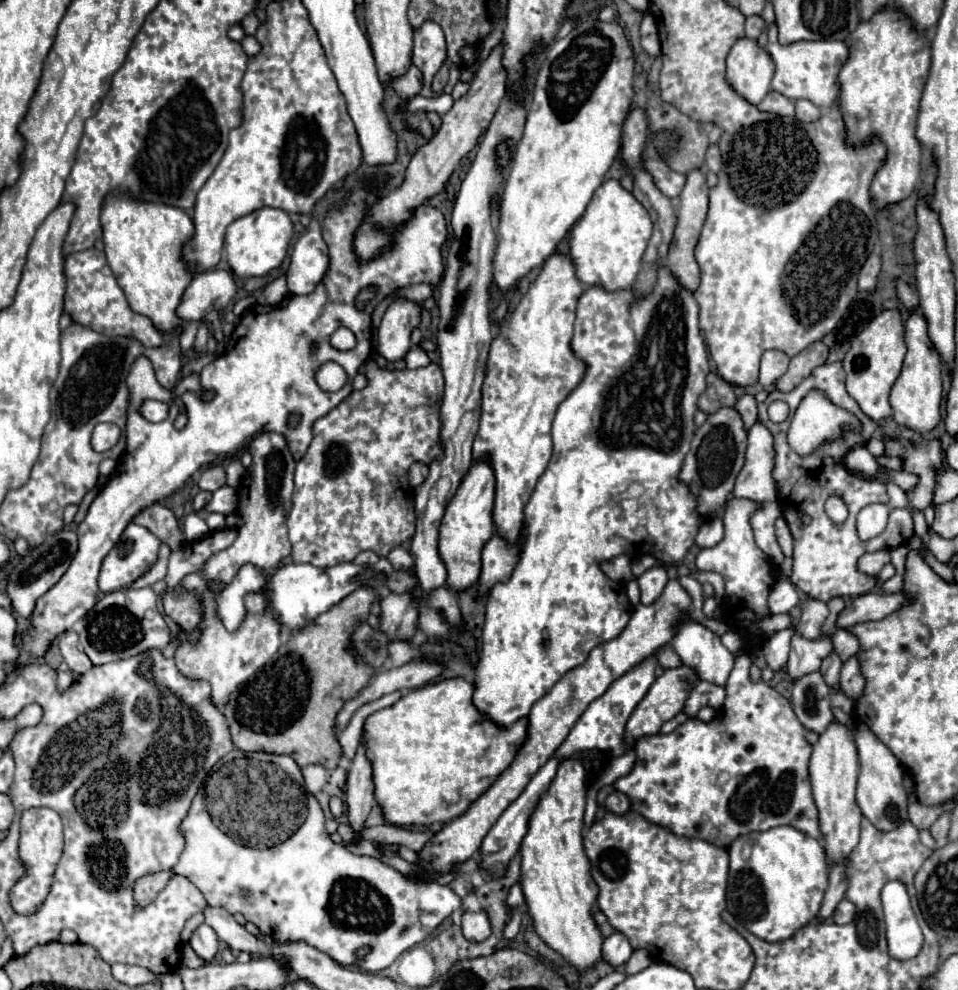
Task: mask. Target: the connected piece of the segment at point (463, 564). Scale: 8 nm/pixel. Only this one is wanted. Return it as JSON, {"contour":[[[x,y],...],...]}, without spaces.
{"contour":[[[475,462],[467,476],[463,478],[463,486],[459,486],[457,494],[449,502],[441,528],[439,528],[439,556],[447,568],[447,586],[455,592],[469,590],[479,582],[481,576],[481,552],[483,546],[493,536],[493,470],[489,462]]]}

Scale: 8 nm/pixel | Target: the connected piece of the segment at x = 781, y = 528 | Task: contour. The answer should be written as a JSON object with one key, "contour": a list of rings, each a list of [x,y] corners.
{"contour":[[[777,518],[777,522],[775,522],[775,536],[777,536],[777,542],[779,542],[783,554],[793,556],[793,538],[791,538],[789,526],[783,518]]]}

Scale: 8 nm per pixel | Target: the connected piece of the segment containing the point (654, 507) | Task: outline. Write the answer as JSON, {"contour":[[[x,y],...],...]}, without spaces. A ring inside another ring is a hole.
{"contour":[[[665,268],[659,270],[659,278],[657,278],[657,286],[653,290],[653,294],[649,298],[645,298],[645,302],[633,302],[633,292],[631,290],[619,290],[619,292],[605,292],[601,290],[601,286],[591,286],[589,290],[583,292],[583,296],[579,298],[577,304],[577,320],[575,320],[575,334],[573,334],[573,342],[571,342],[573,352],[587,364],[587,372],[585,378],[579,382],[579,386],[561,402],[557,416],[553,420],[553,452],[551,462],[545,470],[545,474],[539,478],[531,500],[525,506],[525,516],[523,516],[523,528],[521,528],[521,548],[517,554],[517,564],[509,576],[507,582],[497,582],[493,586],[493,590],[489,592],[485,605],[485,624],[481,630],[481,642],[483,642],[483,650],[481,650],[481,660],[475,666],[475,692],[473,692],[473,706],[493,724],[507,728],[511,724],[515,724],[519,718],[527,716],[531,706],[543,698],[553,686],[555,682],[569,670],[581,666],[585,662],[585,658],[589,656],[589,652],[607,640],[617,638],[623,628],[627,626],[629,618],[631,618],[631,604],[627,600],[625,594],[625,586],[617,584],[617,582],[609,582],[609,578],[605,578],[605,574],[601,574],[599,570],[599,562],[601,560],[611,560],[615,556],[637,556],[637,544],[651,544],[651,554],[665,566],[677,564],[683,560],[683,556],[687,554],[687,550],[693,546],[693,538],[703,522],[703,516],[697,512],[697,496],[691,492],[691,488],[679,480],[679,472],[683,466],[683,460],[689,452],[689,444],[695,432],[695,424],[693,424],[693,416],[697,412],[697,394],[701,394],[701,390],[705,390],[705,378],[709,374],[709,358],[707,358],[707,348],[699,330],[699,306],[693,298],[693,294],[689,290],[685,290],[683,286],[679,286],[677,278],[673,278],[673,274],[669,274]],[[631,484],[641,484],[643,492],[637,498],[625,498],[625,492],[629,490]]]}

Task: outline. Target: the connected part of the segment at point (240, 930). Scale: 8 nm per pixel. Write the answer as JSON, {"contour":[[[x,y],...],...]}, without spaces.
{"contour":[[[207,906],[203,914],[205,914],[205,922],[217,932],[219,940],[229,944],[231,950],[245,950],[245,952],[259,952],[259,954],[265,954],[265,950],[269,950],[265,942],[257,940],[243,926],[239,926],[225,908]]]}

